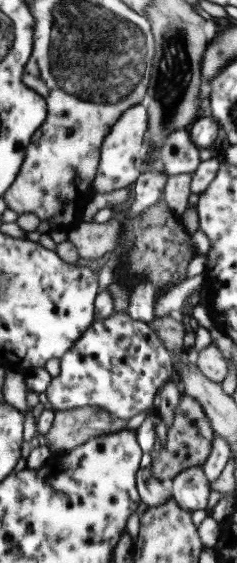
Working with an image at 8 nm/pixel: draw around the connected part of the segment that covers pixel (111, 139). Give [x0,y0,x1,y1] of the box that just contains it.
[93,103,149,194]

